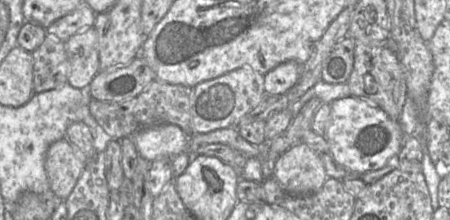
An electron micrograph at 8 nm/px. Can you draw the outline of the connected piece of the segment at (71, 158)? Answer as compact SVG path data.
M65 138L53 142L46 153L45 170L52 192L66 200L77 183L85 162Z

